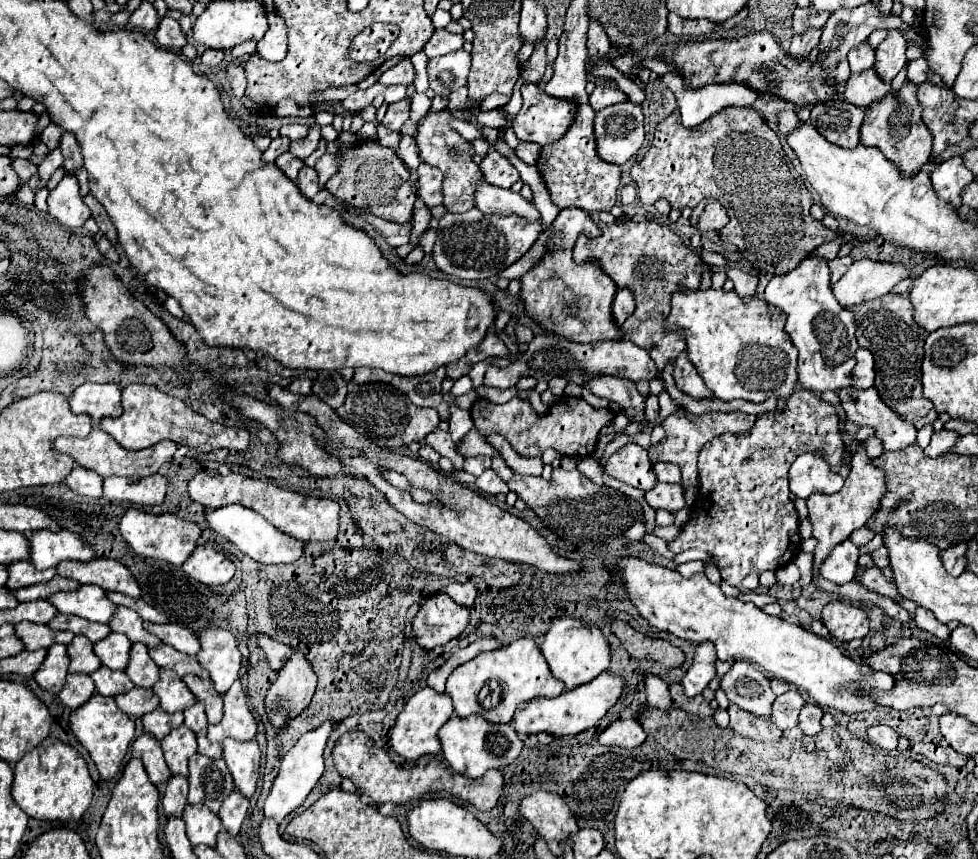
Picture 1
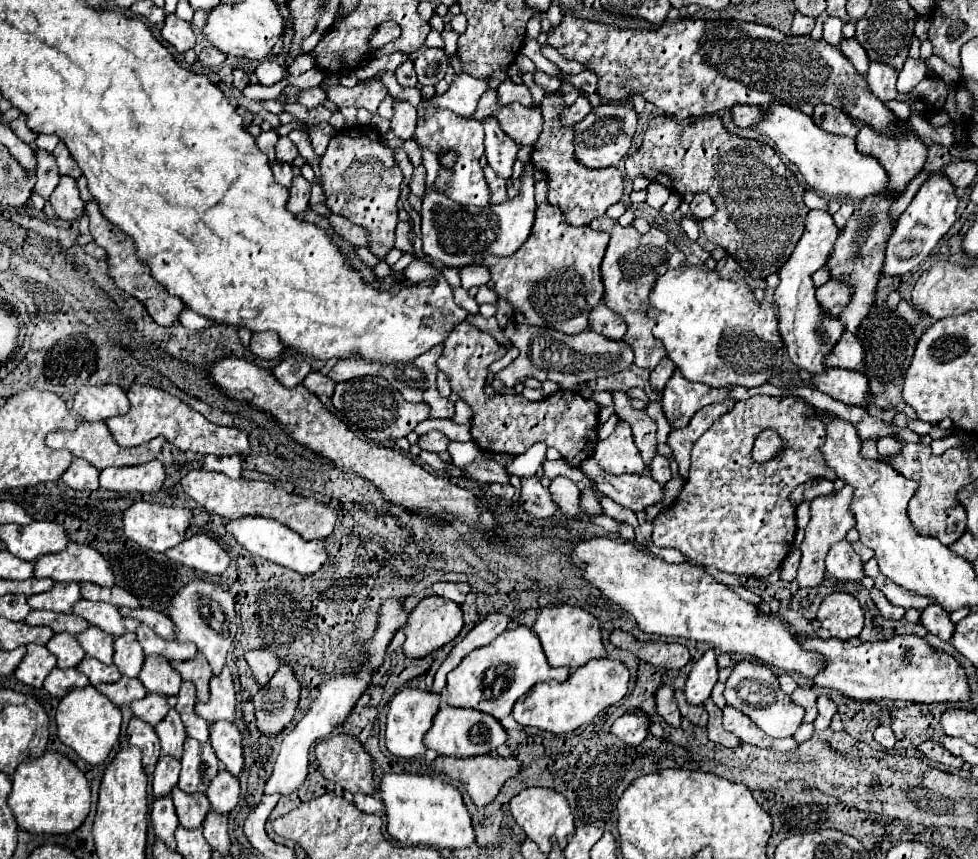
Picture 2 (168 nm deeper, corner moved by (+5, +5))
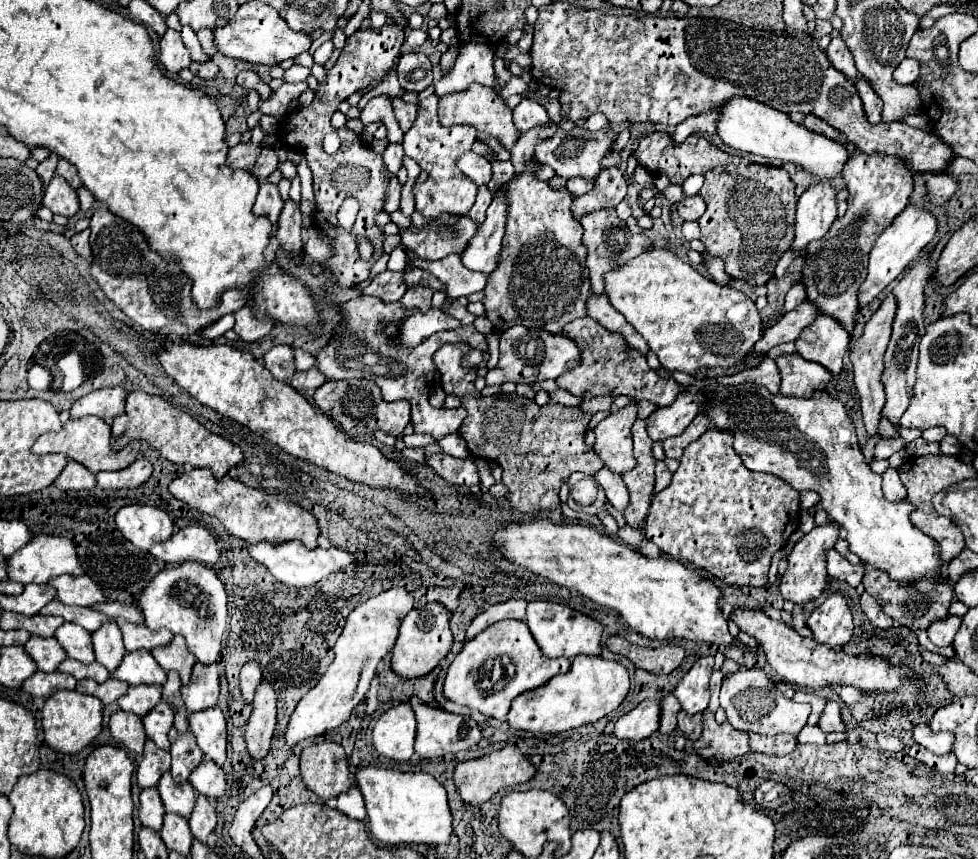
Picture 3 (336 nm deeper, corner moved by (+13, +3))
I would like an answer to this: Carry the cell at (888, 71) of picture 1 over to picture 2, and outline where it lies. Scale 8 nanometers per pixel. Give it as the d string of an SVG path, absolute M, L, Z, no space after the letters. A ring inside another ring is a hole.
M870 62L866 82L882 102L894 100L898 96L896 78L898 78L898 70L894 70L892 66L882 66L882 62Z

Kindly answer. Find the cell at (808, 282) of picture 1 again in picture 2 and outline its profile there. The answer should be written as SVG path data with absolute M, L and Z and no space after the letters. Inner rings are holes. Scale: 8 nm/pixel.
M810 210L806 218L806 230L790 258L780 268L780 284L774 290L774 304L778 308L778 330L788 348L790 360L798 370L806 370L810 374L822 374L826 370L824 358L830 354L830 350L834 350L834 344L846 330L846 324L840 320L840 316L826 316L822 306L818 306L816 286L812 282L812 274L820 270L832 254L836 238L838 228L834 226L832 216L826 210Z

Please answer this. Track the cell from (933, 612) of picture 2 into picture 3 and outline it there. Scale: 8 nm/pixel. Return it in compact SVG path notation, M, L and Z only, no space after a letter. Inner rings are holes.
M950 616L946 620L940 620L940 622L934 622L930 624L928 628L928 638L936 644L936 646L950 646L954 642L954 636L958 632L962 624L962 618L960 616Z

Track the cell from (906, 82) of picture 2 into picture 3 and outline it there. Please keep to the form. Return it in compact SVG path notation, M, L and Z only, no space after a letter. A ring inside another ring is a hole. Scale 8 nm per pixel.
M904 58L900 66L896 66L894 70L894 80L898 84L912 84L918 78L918 72L920 72L920 64L912 58Z

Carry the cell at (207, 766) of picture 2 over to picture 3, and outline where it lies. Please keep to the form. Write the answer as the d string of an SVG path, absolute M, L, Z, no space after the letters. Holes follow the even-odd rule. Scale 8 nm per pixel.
M172 728L168 738L170 738L170 754L172 754L170 772L172 772L174 780L180 784L180 782L188 780L190 772L202 762L204 754L198 748L194 734L190 730L178 732L176 728Z

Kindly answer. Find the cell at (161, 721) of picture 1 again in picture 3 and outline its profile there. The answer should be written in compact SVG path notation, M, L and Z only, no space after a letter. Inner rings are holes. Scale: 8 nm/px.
M158 684L130 686L126 696L122 696L122 700L118 700L118 704L124 712L132 712L142 718L160 702L160 694L162 694L162 688L158 688Z

